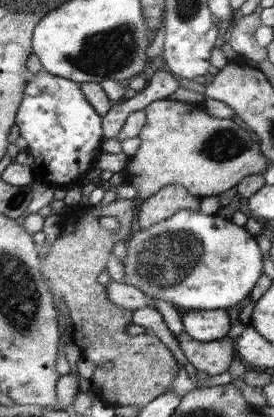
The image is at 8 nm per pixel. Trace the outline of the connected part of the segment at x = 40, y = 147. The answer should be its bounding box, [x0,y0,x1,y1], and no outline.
[16,69,103,187]

